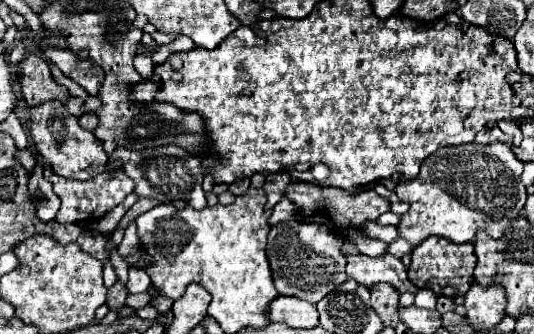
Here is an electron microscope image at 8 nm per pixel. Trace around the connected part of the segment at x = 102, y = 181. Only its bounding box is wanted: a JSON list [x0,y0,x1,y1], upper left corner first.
[45,168,135,224]

